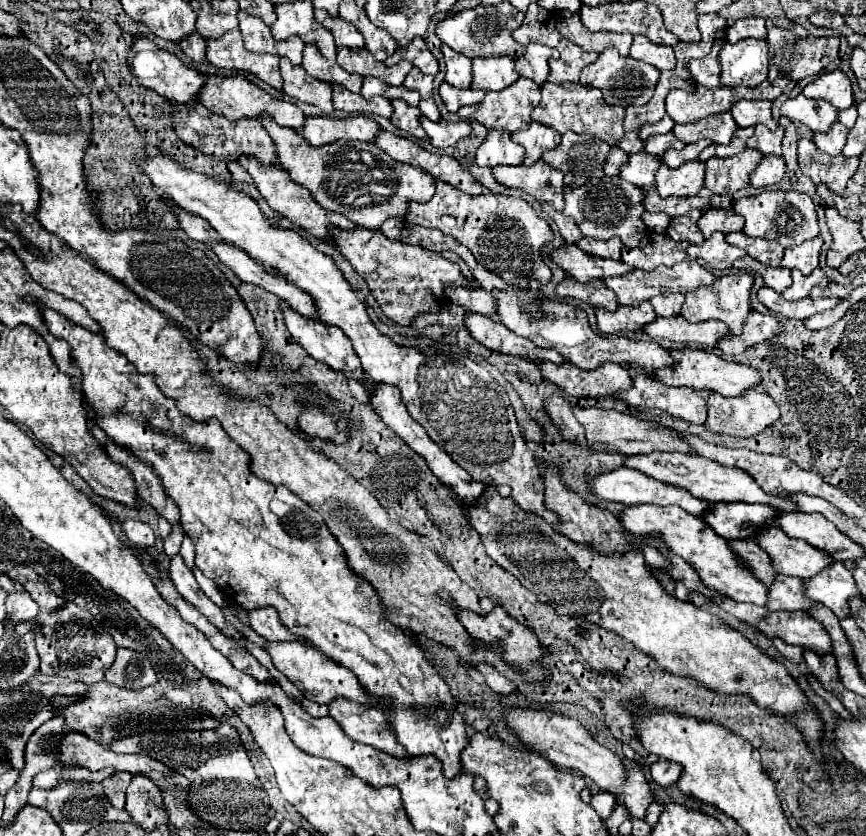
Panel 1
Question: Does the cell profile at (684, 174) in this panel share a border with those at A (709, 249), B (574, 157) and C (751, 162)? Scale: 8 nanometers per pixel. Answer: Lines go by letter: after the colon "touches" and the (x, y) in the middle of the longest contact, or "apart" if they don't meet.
A: apart
B: apart
C: touches (704, 176)

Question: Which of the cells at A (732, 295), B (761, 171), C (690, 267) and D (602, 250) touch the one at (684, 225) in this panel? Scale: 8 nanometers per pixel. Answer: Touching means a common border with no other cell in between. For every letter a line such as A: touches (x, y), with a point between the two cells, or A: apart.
A: apart
B: apart
C: apart
D: apart

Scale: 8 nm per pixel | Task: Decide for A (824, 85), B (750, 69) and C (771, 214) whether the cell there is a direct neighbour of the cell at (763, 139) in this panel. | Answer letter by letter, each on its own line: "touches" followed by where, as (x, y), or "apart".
A: apart
B: apart
C: apart

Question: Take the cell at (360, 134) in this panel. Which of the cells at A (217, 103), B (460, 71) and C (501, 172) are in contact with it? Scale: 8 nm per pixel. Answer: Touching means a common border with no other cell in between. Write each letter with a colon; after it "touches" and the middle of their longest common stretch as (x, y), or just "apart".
A: touches (304, 124)
B: apart
C: apart

